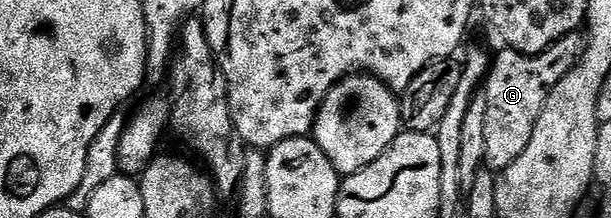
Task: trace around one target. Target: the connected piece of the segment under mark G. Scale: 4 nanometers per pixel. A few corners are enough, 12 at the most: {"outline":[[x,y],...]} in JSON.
{"outline":[[585,40],[536,56],[504,47],[485,81],[483,163],[499,174],[533,134]]}

